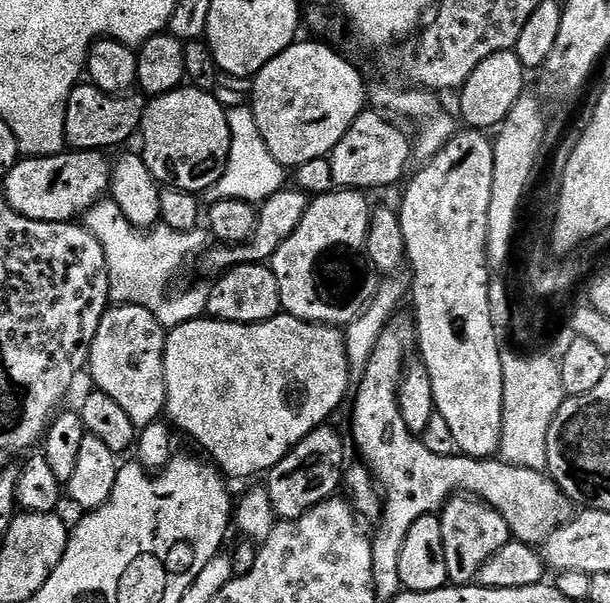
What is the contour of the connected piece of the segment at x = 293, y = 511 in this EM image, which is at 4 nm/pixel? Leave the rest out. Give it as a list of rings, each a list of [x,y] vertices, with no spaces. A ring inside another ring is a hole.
[[[332,425],[316,426],[299,444],[267,471],[267,489],[273,512],[278,519],[298,518],[315,508],[320,502],[334,497],[342,489],[343,471],[346,469],[345,442],[332,430]]]

